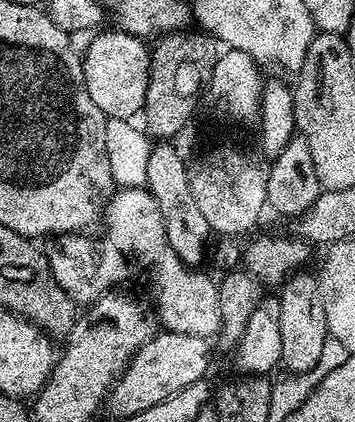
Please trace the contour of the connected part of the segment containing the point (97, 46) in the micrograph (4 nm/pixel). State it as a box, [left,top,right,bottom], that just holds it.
[82,31,151,118]

